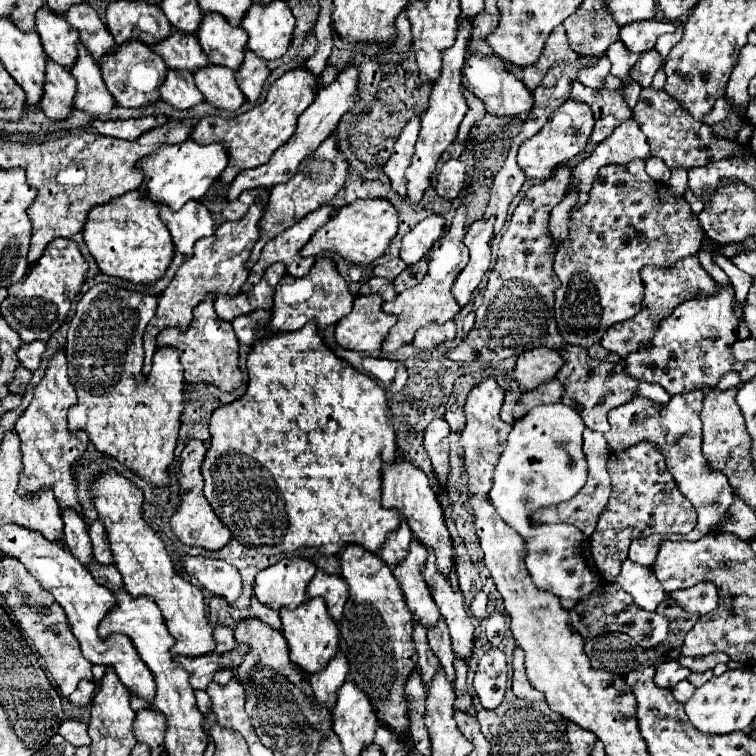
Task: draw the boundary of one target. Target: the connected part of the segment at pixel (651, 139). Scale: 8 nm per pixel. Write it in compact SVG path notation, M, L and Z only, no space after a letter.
M643 88L641 100L639 100L637 108L633 110L633 118L639 122L639 128L647 136L651 156L661 158L671 170L677 170L677 168L689 170L695 166L705 166L709 162L729 158L743 150L735 142L715 138L711 132L711 126L707 126L699 120L693 120L693 116L689 116L689 112L685 112L685 108L681 108L681 104L677 104L677 100L673 100L667 92Z

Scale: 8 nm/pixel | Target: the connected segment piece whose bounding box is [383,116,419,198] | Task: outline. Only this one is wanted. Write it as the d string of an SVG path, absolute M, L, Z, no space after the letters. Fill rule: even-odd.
M413 116L405 130L401 132L395 148L393 148L393 156L389 158L389 164L383 166L383 172L387 174L387 178L391 180L391 188L405 198L407 196L407 180L405 180L405 170L411 164L413 158L413 148L419 136L419 116Z

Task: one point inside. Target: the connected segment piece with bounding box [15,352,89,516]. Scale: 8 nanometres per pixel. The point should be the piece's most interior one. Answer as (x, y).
(50, 452)

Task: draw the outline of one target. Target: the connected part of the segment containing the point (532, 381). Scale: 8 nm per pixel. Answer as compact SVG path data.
M545 346L533 348L523 352L517 358L517 366L513 370L515 380L519 382L521 390L537 388L543 382L549 382L555 378L555 374L561 370L561 364L565 360L557 350L549 350Z

